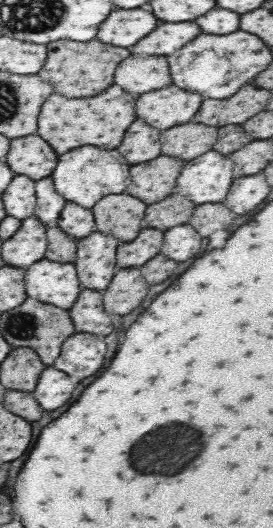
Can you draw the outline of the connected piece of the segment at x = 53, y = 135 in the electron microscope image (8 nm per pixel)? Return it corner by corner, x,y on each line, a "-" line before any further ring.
110,86
98,96
92,98
64,98
52,94
44,104
38,118
38,134
48,140
56,154
64,154
78,146
98,146
98,148
116,148
122,142
124,132
136,120
136,102
120,86

